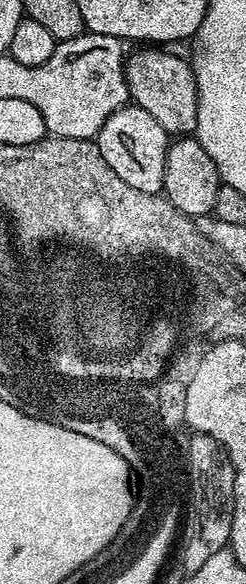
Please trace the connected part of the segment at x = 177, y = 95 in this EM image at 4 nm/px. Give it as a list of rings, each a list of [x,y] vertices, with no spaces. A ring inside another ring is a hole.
[[[140,47],[129,52],[124,62],[124,78],[128,84],[128,96],[142,111],[154,115],[158,123],[173,138],[195,134],[198,123],[198,95],[196,77],[192,66],[176,53],[163,53],[160,47]]]

